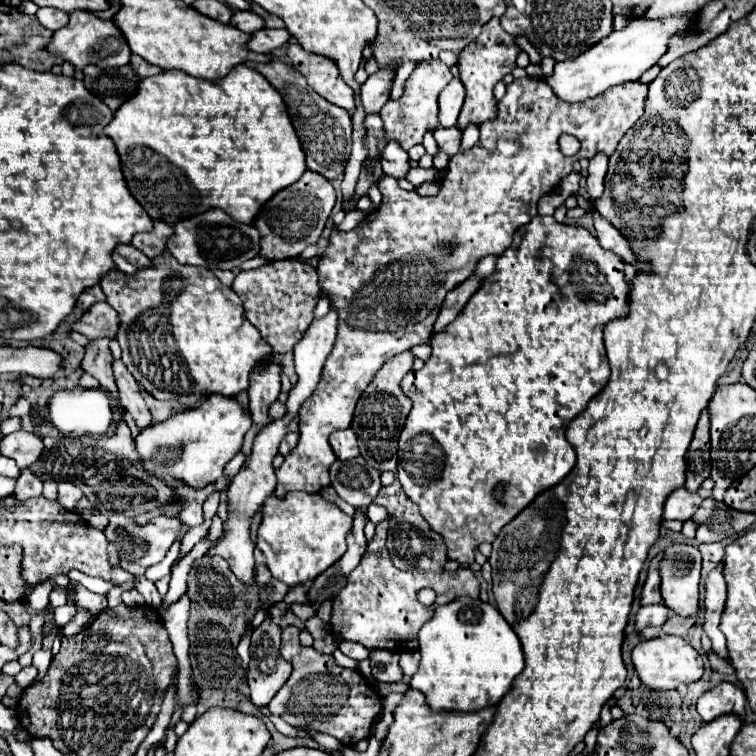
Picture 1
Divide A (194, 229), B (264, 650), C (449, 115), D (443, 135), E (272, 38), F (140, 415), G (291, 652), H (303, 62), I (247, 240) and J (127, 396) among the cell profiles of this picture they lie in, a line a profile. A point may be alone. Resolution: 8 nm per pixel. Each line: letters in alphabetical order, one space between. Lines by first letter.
A I
B
C
D
E
F J
G
H

